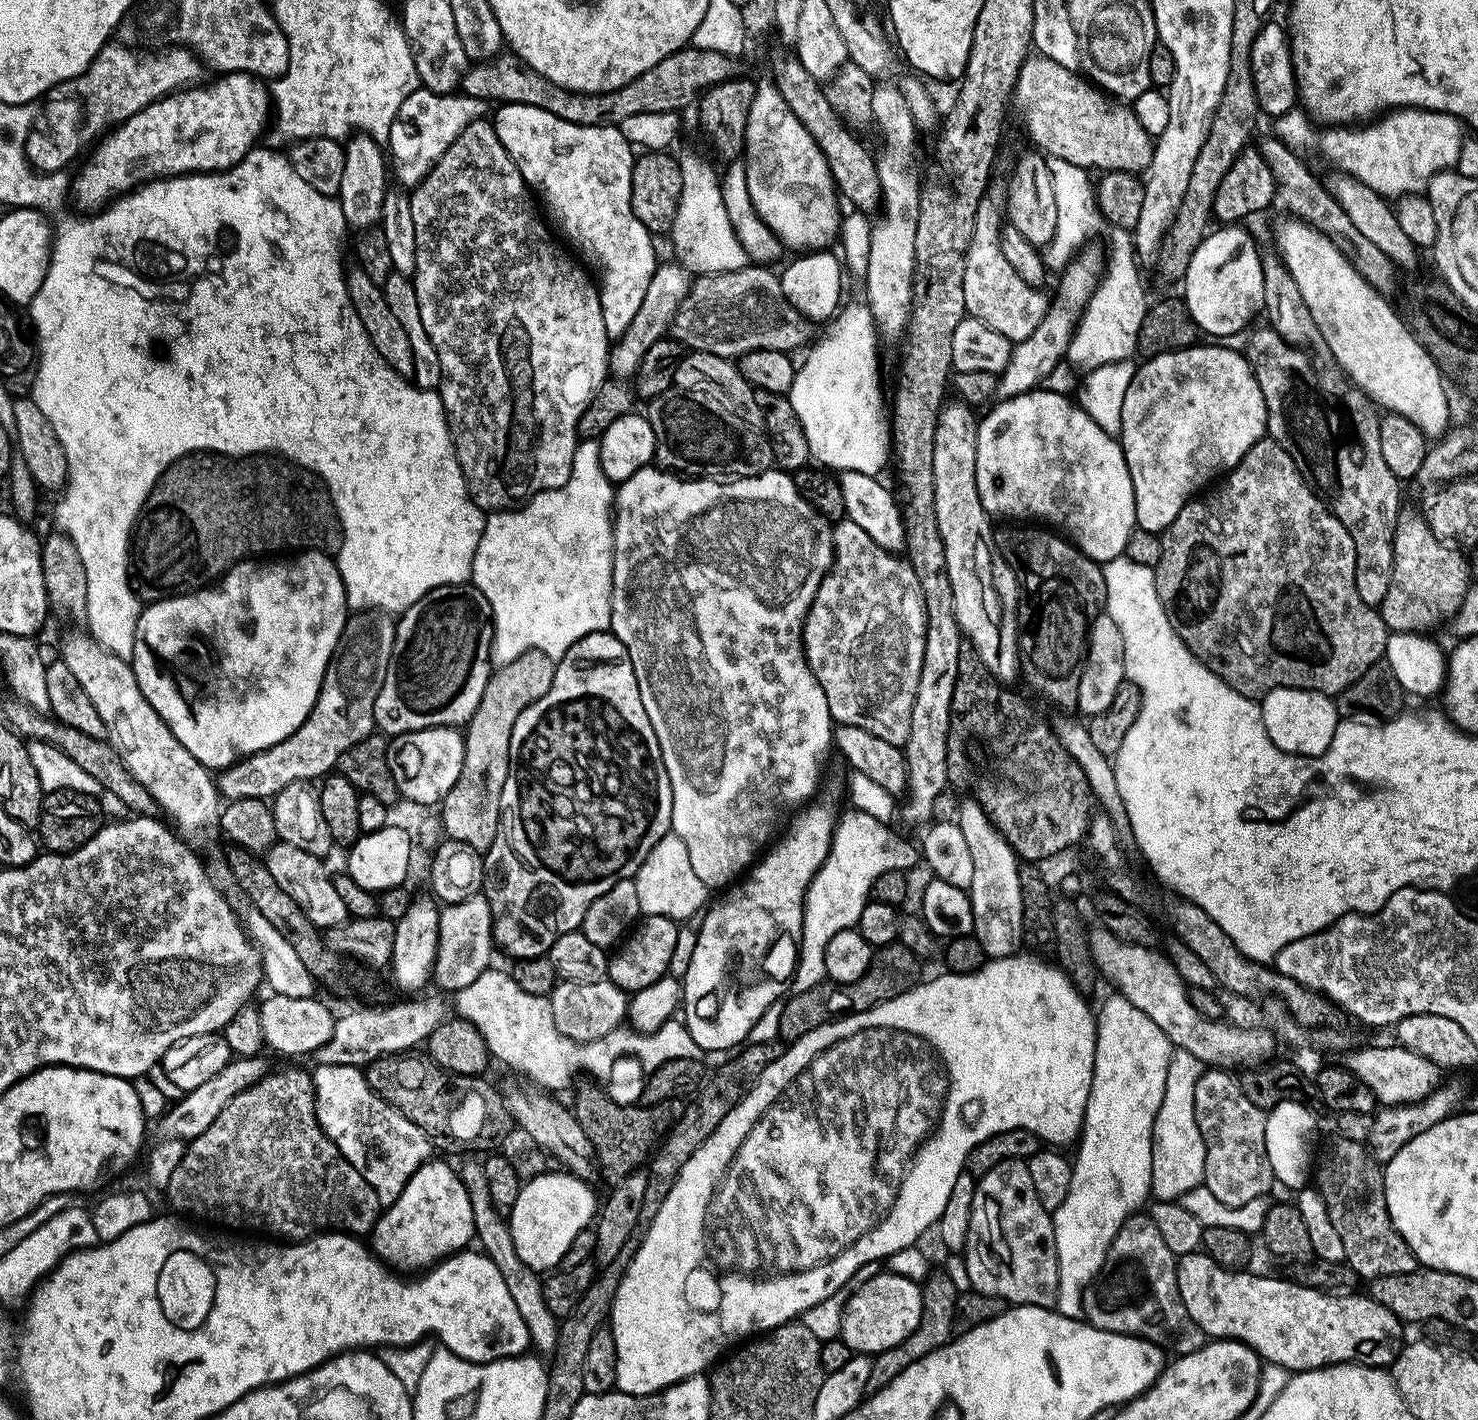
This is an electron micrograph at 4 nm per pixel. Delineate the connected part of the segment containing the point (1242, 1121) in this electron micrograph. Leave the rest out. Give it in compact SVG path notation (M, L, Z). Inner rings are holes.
M1210 1068L1194 1090L1194 1116L1206 1146L1203 1185L1230 1208L1241 1208L1267 1195L1275 1176L1265 1146L1265 1109L1256 1107L1240 1088L1239 1081L1223 1069Z

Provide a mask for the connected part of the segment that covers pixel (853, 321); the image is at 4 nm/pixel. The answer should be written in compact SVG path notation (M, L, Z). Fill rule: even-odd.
M845 303L843 307L839 309L838 315L831 321L830 327L832 327L832 332L818 341L816 345L813 343L811 347L807 349L807 352L809 351L808 357L802 362L799 361L796 377L792 383L792 389L788 391L786 395L788 400L793 404L795 413L798 414L802 429L805 430L806 442L810 442L812 460L815 461L817 465L823 466L828 470L835 470L837 473L857 472L858 474L870 474L871 476L879 477L881 475L880 471L884 468L884 463L886 463L887 460L889 463L890 460L890 424L886 419L886 408L884 412L884 396L880 393L880 358L876 354L878 327L875 320L872 319L872 312L867 303L847 304L848 303Z

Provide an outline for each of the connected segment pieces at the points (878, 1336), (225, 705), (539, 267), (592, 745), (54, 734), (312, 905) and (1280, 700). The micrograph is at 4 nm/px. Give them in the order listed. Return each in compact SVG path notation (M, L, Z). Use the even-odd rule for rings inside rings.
M881 1270L855 1291L852 1297L849 1295L844 1301L839 1334L839 1339L850 1346L853 1354L875 1354L890 1350L901 1344L920 1324L924 1294L921 1285L910 1278Z
M300 550L289 556L292 556L289 560L280 560L284 558L242 560L239 564L228 569L211 586L160 598L164 600L150 605L149 608L147 605L138 618L136 637L134 638L134 654L130 658L133 672L137 676L138 686L147 702L150 702L150 706L158 712L178 742L209 770L226 769L243 757L266 750L270 746L290 738L290 734L294 734L294 730L298 730L298 726L302 726L302 722L306 722L306 718L320 693L328 664L331 662L334 650L340 641L344 621L349 615L350 609L335 559L329 553L315 550Z
M474 120L464 127L458 139L427 169L424 179L411 189L410 214L414 218L416 239L414 283L418 310L426 334L434 350L438 350L441 379L438 391L442 398L444 417L448 420L448 429L452 435L452 445L462 466L462 474L468 484L472 501L485 510L508 510L521 502L531 500L539 492L562 487L570 478L574 450L578 443L576 427L582 418L582 410L590 406L594 394L598 394L598 390L610 376L610 337L593 281L591 284L587 274L562 249L552 245L548 228L532 205L533 193L530 186L502 146L495 127L489 121L487 124L486 120Z
M611 631L595 632L570 646L568 655L556 661L554 682L550 682L550 690L542 694L522 714L518 714L518 722L514 722L514 730L510 734L510 770L506 774L506 786L502 786L502 802L500 803L500 825L498 834L484 856L484 886L482 895L488 899L492 911L492 938L497 949L516 960L525 960L535 956L543 956L554 946L558 938L567 932L575 932L586 918L586 910L590 910L590 902L594 898L602 898L610 886L619 880L631 880L646 862L650 850L662 837L669 835L672 827L672 791L670 778L666 774L666 766L662 762L662 750L658 746L658 738L654 734L654 726L650 726L650 718L646 718L646 706L642 706L642 698L638 690L638 682L634 678L634 666L630 662L628 648Z
M17 696L10 697L2 706L3 719L9 724L17 735L28 740L45 741L54 747L61 749L72 761L77 762L86 774L90 774L95 781L98 781L101 789L110 792L118 798L133 815L155 816L159 815L160 809L157 802L148 791L133 778L126 766L121 762L119 754L107 739L92 738L88 734L74 730L66 726L55 717L35 711L25 701Z
M277 842L268 849L266 863L278 886L302 908L316 927L321 930L336 930L349 919L346 905L342 903L338 890L334 890L334 879L331 875L328 876L324 869L325 861L321 857L306 850L298 850L298 846Z
M1279 688L1267 692L1259 705L1270 742L1284 752L1292 752L1296 756L1320 756L1330 746L1338 719L1333 697L1324 696L1321 692Z

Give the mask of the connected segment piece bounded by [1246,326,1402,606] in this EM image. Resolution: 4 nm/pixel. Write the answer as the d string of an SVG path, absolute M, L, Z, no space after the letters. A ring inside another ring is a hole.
M1271 326L1258 329L1248 340L1246 355L1254 378L1258 378L1258 386L1262 390L1262 398L1268 411L1267 435L1277 440L1292 455L1305 477L1310 478L1311 483L1326 497L1332 513L1339 518L1342 526L1346 526L1350 538L1354 538L1358 595L1361 596L1362 602L1379 606L1382 598L1386 598L1386 590L1390 590L1390 574L1394 570L1392 538L1394 525L1399 520L1402 510L1400 505L1402 484L1391 473L1390 466L1382 462L1382 445L1378 443L1377 425L1374 420L1364 416L1360 424L1351 424L1336 409L1335 402L1327 396L1329 393L1321 377L1318 372L1316 376L1316 368L1312 365L1311 358L1304 352L1307 351L1303 347L1288 344Z

